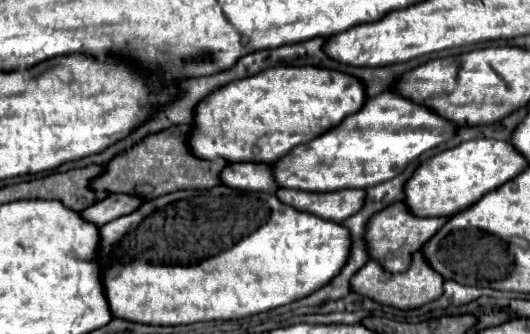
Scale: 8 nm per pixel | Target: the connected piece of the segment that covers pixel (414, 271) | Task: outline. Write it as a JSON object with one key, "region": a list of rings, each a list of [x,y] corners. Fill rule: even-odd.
{"region":[[[416,253],[416,257],[412,257],[412,265],[406,273],[388,273],[384,267],[380,267],[372,259],[352,277],[350,283],[352,283],[352,291],[356,291],[358,295],[370,297],[382,305],[390,305],[396,309],[416,309],[416,307],[422,307],[422,305],[442,297],[442,293],[444,293],[444,287],[442,287],[444,277],[428,265],[428,261],[422,253]]]}

